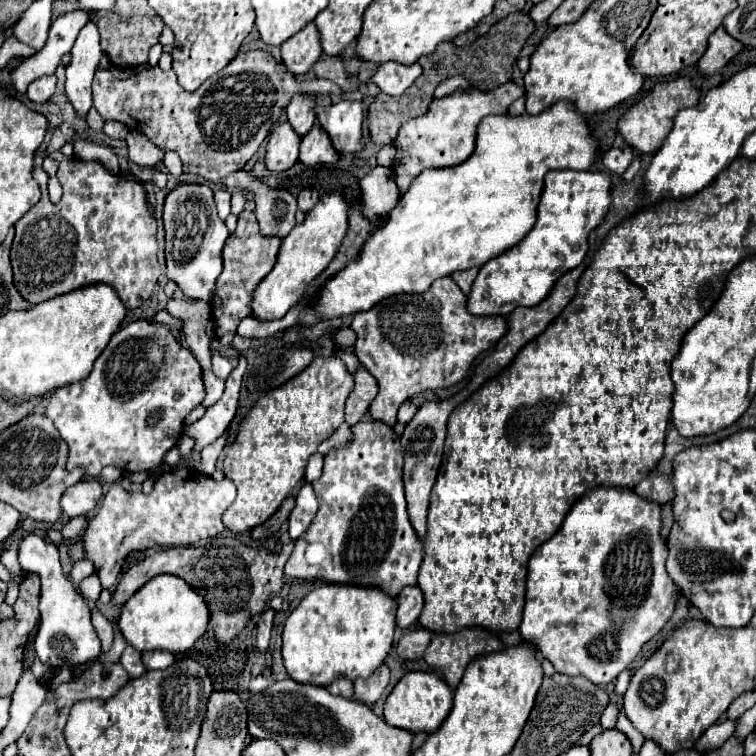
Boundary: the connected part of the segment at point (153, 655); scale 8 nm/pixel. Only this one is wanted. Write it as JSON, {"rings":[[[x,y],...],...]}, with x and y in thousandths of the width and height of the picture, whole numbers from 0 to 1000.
{"rings":[[[201,860],[201,862],[188,862],[188,876],[193,886],[214,886],[222,884],[230,876],[230,865],[220,860]]]}

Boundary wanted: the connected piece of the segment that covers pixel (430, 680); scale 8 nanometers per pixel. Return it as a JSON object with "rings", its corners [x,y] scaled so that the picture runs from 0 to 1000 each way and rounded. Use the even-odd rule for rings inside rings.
{"rings":[[[540,889],[526,899],[521,913],[513,918],[513,923],[508,929],[508,952],[516,960],[532,963],[532,966],[540,966],[548,971],[550,968],[569,971],[595,944],[598,923],[601,923],[598,910],[582,894],[577,894],[571,889]]]}

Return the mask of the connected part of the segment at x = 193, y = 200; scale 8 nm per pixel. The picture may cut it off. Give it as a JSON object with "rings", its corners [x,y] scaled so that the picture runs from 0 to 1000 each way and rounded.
{"rings":[[[235,243],[217,267],[217,304],[220,304],[220,362],[238,384],[257,397],[278,399],[283,373],[294,360],[294,328],[304,307],[288,288],[283,254],[270,243]]]}

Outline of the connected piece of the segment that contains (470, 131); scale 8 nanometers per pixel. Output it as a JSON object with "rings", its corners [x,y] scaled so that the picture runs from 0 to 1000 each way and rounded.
{"rings":[[[632,116],[601,119],[598,124],[574,132],[563,151],[540,159],[521,188],[524,212],[521,212],[521,235],[529,254],[542,249],[542,241],[561,222],[587,222],[603,220],[619,212],[630,196],[630,169],[638,156],[648,151],[669,151],[672,140],[693,127],[693,116],[653,116],[648,122],[635,122]]]}

